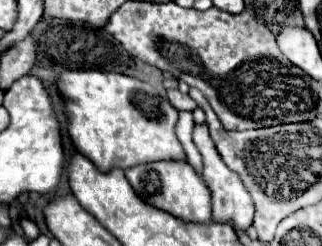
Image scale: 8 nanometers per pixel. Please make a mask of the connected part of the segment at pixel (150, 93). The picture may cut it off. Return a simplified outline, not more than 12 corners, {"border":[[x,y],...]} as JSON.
{"border":[[67,70],[69,134],[101,172],[187,160],[151,84]]}

